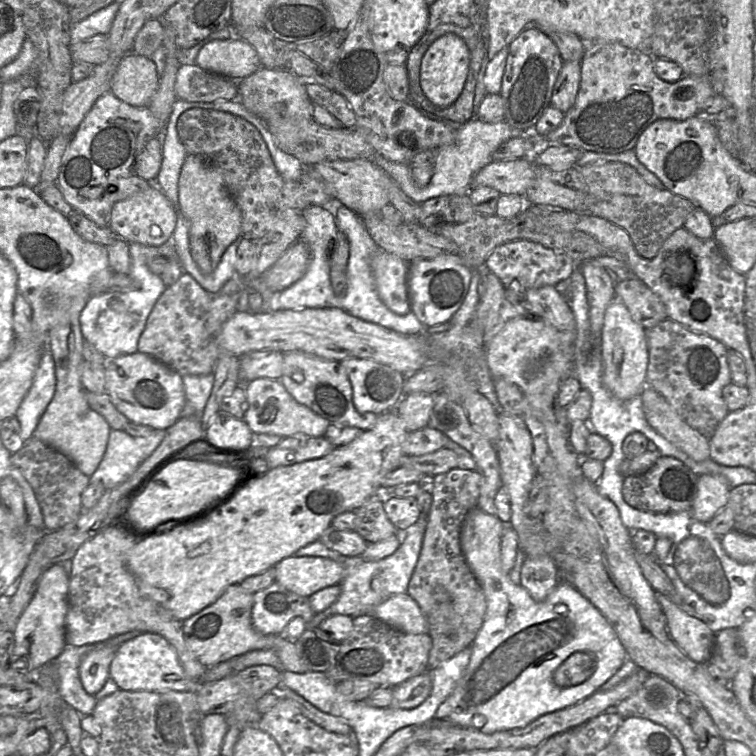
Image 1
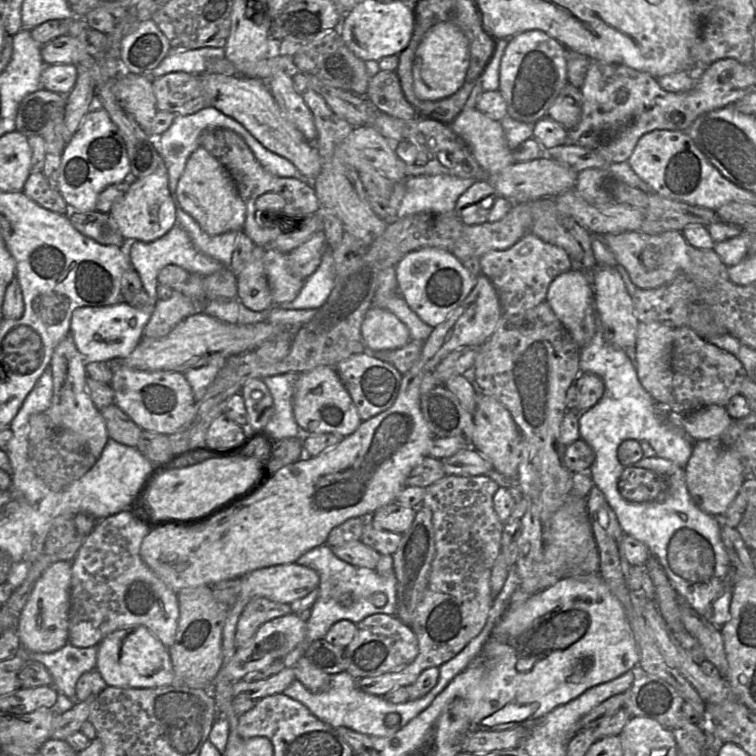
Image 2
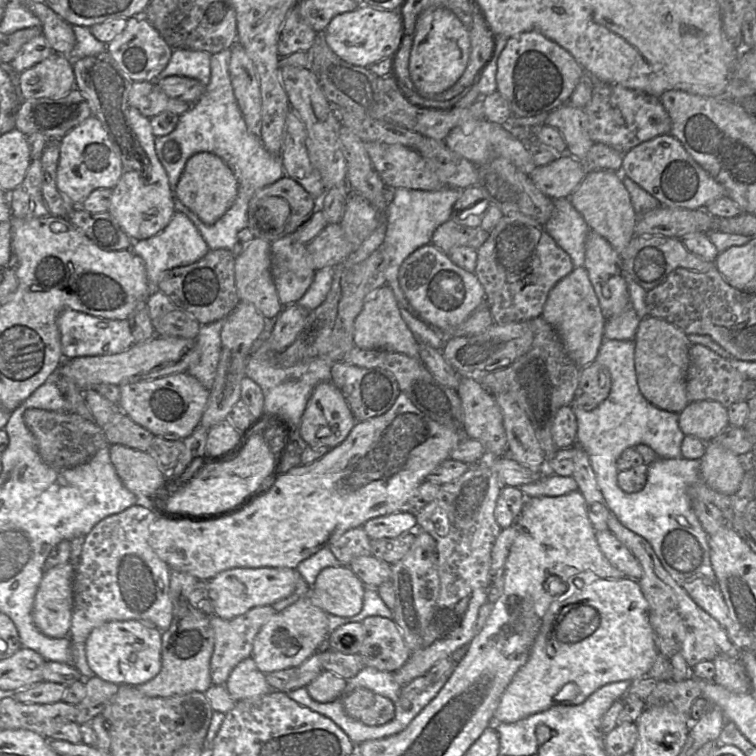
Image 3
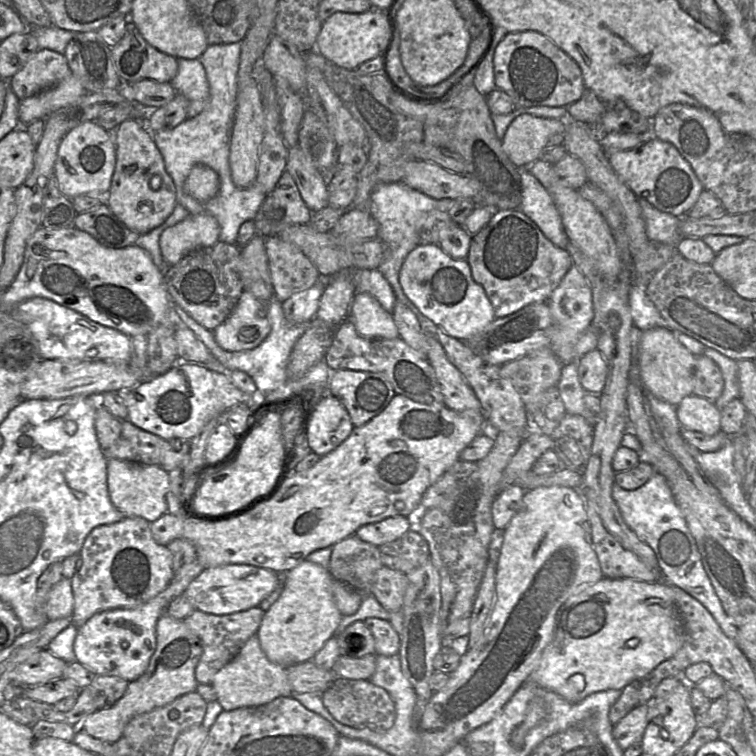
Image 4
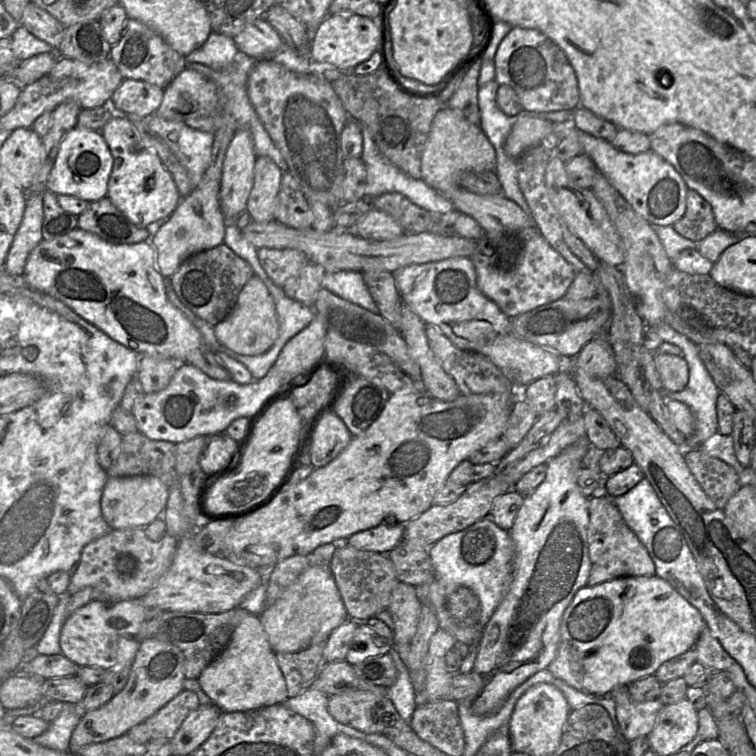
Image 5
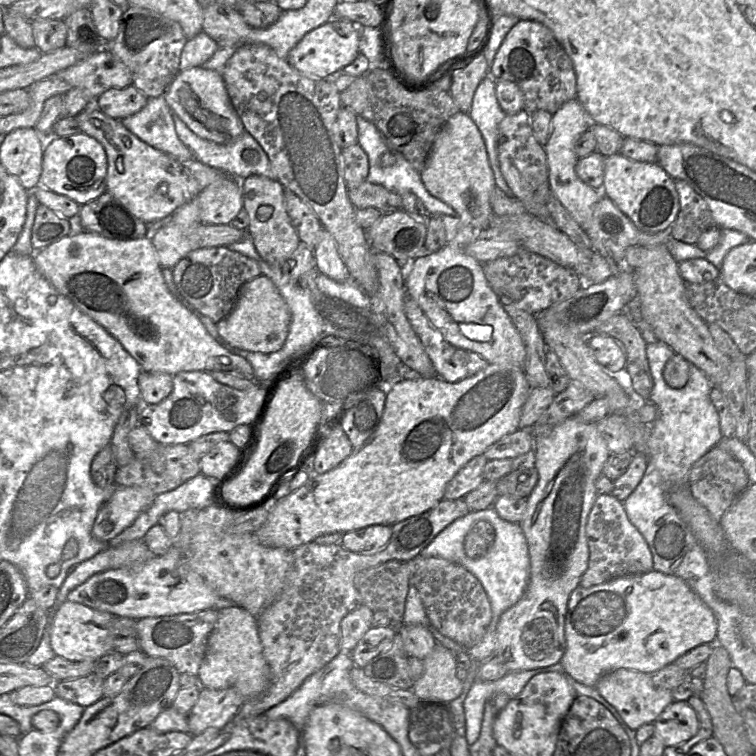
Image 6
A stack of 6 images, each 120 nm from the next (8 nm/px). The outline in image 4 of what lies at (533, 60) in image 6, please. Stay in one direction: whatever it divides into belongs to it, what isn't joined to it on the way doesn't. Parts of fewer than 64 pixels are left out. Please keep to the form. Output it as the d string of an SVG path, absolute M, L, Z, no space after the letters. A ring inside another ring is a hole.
M532 30L509 32L500 41L494 54L494 75L496 88L505 91L515 107L567 107L586 89L579 65L548 37Z

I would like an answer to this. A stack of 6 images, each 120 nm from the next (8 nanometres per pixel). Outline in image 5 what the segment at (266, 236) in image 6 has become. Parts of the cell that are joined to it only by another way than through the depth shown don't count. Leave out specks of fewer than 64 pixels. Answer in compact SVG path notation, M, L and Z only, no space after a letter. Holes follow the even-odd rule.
M258 156L254 168L254 182L245 211L252 221L274 221L276 200L280 189L282 170L267 156ZM258 248L259 261L270 277L279 287L284 286L287 280L299 274L309 262L309 258L297 249Z

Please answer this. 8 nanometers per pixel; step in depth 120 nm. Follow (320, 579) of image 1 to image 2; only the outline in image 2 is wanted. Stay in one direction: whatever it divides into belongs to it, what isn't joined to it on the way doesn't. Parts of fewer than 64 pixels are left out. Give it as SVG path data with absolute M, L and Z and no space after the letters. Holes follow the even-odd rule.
M297 563L275 565L254 570L242 577L241 592L234 605L229 609L222 634L222 666L226 666L236 651L235 633L236 626L241 613L246 605L254 598L264 597L271 601L291 604L292 602L304 598L319 586L320 578L318 573L306 566Z

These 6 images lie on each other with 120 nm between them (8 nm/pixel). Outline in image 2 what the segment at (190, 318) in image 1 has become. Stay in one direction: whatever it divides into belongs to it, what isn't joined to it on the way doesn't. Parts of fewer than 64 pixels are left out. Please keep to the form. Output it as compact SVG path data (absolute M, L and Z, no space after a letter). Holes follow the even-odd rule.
M173 291L167 300L157 300L154 311L143 331L143 338L167 336L181 321L199 312L196 301Z

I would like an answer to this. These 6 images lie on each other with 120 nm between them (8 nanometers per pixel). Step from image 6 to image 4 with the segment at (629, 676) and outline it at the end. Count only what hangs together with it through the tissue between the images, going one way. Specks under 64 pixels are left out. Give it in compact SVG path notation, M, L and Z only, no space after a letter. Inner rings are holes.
M649 704L637 705L613 726L612 735L625 751L629 746L641 743L647 726Z

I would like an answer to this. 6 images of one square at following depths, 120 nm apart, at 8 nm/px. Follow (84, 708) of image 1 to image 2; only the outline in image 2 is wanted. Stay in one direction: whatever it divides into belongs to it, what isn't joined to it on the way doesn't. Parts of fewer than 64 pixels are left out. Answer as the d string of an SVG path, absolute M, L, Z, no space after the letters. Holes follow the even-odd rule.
M69 642L62 648L50 653L36 653L23 650L27 660L34 660L42 663L50 672L53 678L53 686L59 693L63 694L74 703L77 702L75 697L75 687L78 679L85 673L95 669L97 660L98 645L79 648L71 645Z

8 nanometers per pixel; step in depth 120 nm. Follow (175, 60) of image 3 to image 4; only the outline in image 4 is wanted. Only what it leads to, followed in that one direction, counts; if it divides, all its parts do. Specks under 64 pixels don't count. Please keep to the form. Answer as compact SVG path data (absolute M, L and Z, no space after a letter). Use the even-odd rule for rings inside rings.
M178 58L178 72L170 81L177 93L188 101L187 118L198 115L210 99L209 83L199 59Z

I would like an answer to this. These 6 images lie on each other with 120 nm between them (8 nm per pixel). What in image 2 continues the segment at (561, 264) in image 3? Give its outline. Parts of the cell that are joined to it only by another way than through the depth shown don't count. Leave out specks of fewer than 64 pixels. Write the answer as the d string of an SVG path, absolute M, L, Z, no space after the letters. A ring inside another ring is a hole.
M529 233L506 250L492 250L485 253L479 258L479 265L481 274L486 276L496 289L502 315L517 315L545 301L551 283L558 276L571 270L571 259L563 249Z

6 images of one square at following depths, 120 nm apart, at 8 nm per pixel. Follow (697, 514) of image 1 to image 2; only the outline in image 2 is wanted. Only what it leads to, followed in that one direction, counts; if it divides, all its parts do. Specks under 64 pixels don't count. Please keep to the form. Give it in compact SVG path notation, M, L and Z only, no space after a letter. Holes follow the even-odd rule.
M720 437L693 444L693 452L685 466L686 484L695 504L712 516L721 516L740 492L744 482L745 467L739 455L725 446Z

